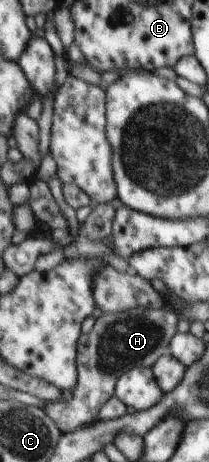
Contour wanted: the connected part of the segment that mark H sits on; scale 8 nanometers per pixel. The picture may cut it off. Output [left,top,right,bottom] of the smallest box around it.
[44,308,178,433]

